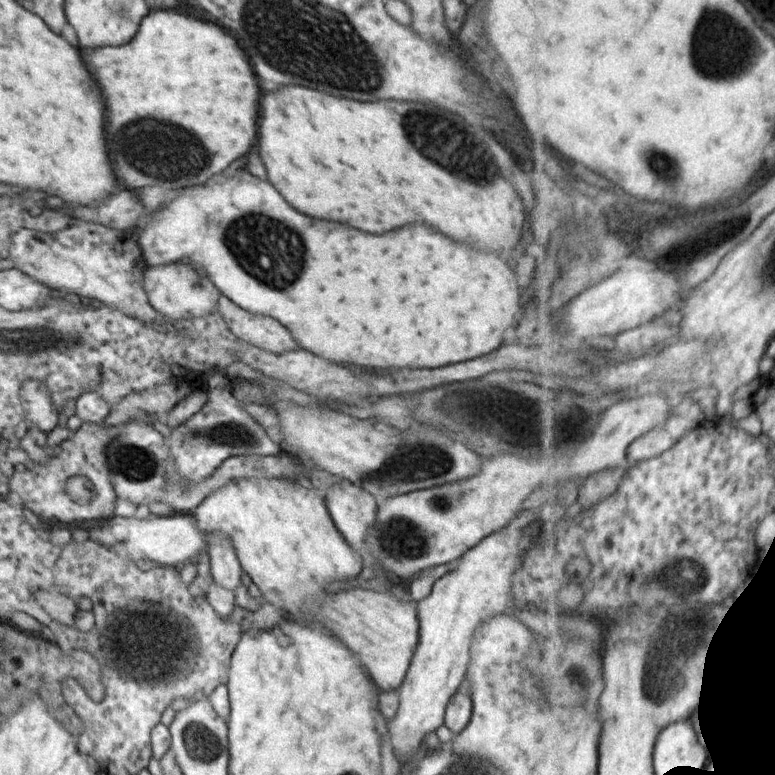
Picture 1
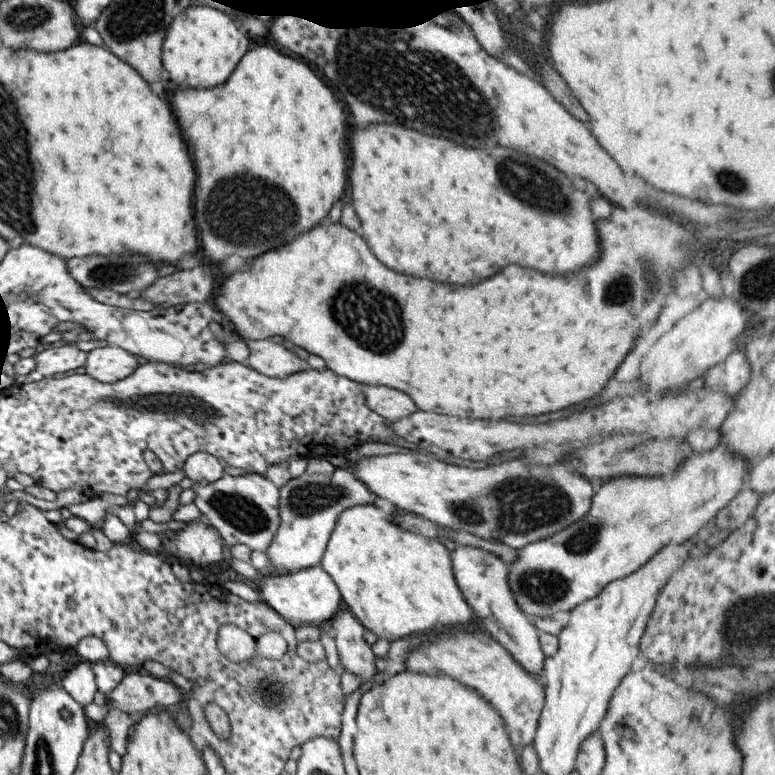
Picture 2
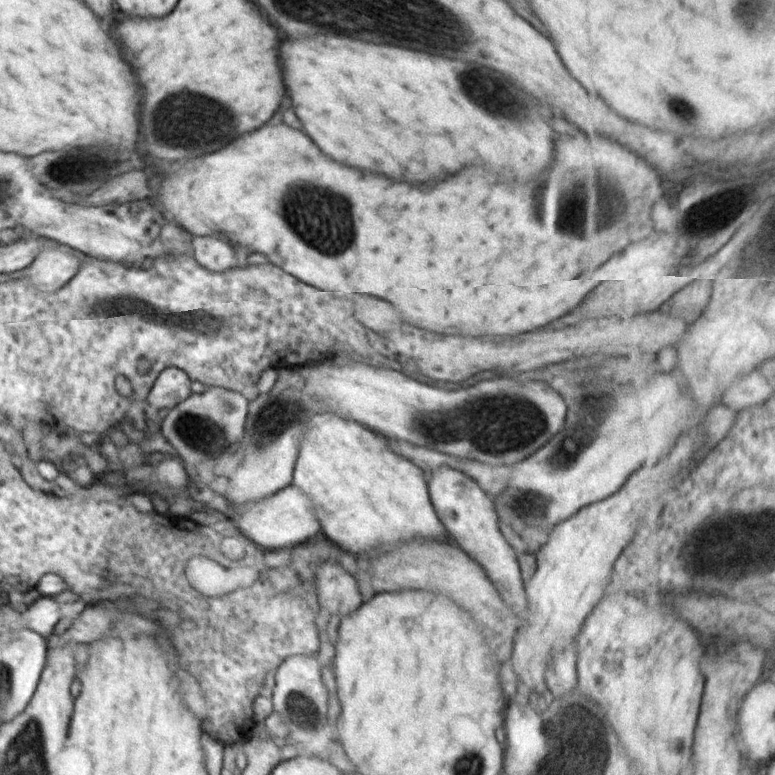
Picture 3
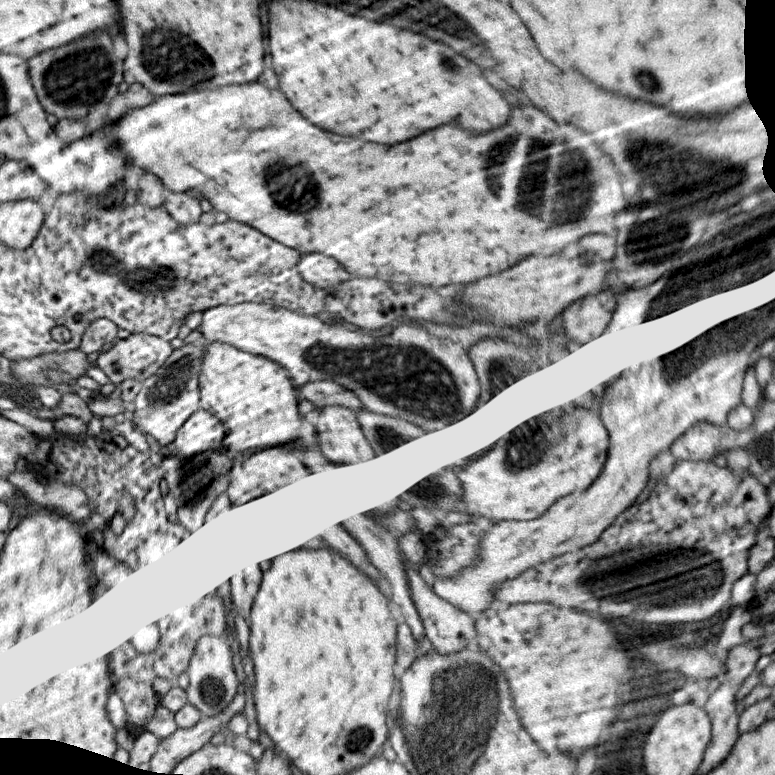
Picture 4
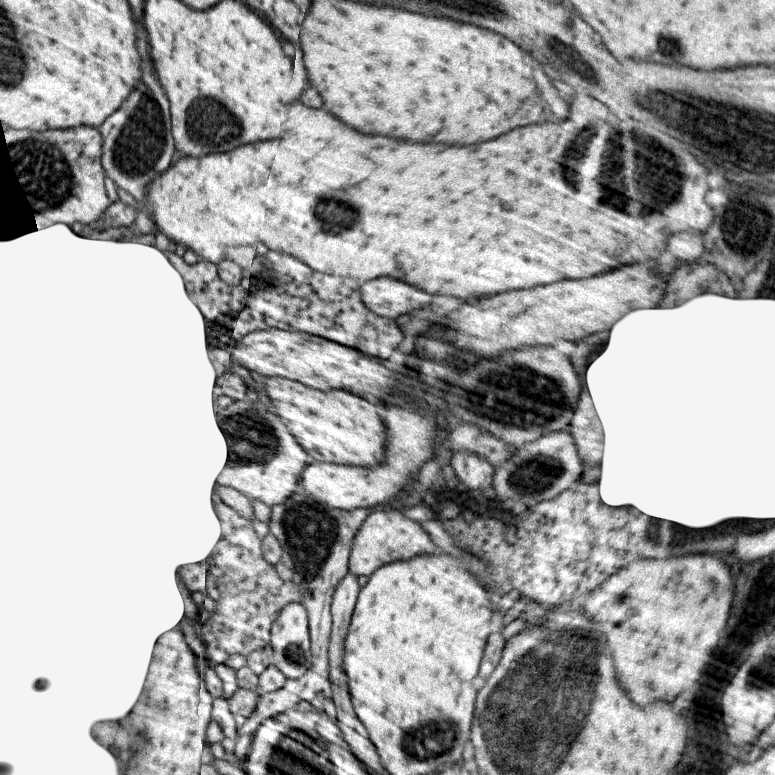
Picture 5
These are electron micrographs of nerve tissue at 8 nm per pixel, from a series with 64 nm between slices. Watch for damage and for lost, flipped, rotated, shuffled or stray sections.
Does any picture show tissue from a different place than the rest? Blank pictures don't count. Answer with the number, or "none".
none

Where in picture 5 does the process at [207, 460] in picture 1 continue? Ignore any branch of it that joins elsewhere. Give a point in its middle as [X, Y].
[249, 453]

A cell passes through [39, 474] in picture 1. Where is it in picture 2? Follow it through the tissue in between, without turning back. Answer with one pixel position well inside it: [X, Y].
[202, 545]

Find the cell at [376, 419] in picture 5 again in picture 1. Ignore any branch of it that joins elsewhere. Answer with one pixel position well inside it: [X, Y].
[285, 539]

